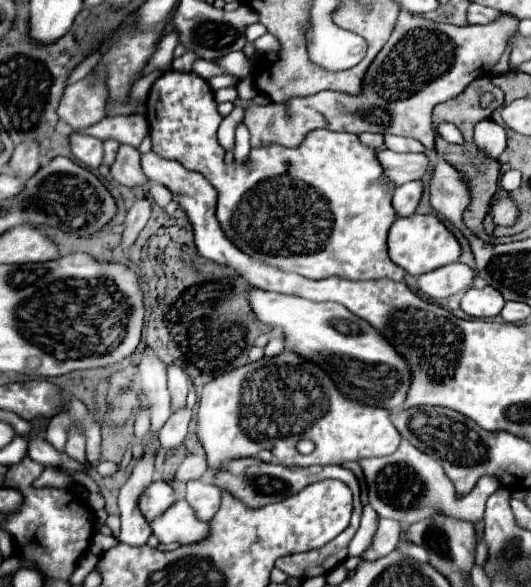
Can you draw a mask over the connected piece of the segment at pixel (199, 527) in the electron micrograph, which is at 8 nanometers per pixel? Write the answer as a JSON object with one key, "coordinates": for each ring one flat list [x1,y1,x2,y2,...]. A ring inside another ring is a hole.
{"coordinates":[[176,501,160,519,150,521,152,533,160,543,190,545,202,541,208,535,208,523,198,521,186,501]]}

